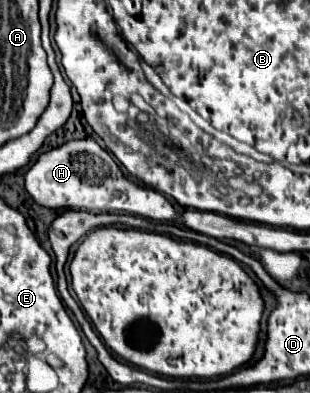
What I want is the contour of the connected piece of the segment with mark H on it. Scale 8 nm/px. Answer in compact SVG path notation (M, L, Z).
M93 139L67 141L37 157L25 173L25 189L35 203L51 209L79 209L79 211L119 211L133 213L155 221L173 221L177 211L155 189L129 181L113 157L101 149Z

